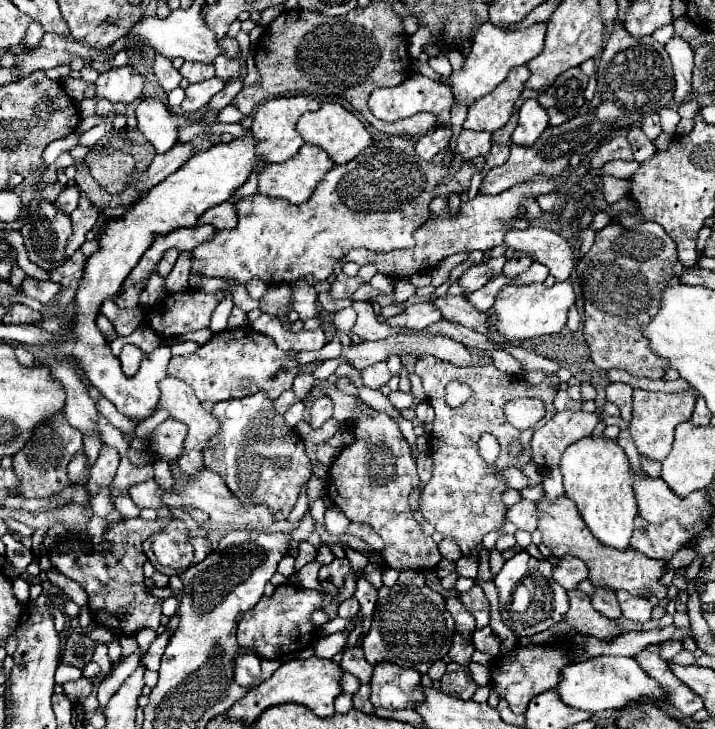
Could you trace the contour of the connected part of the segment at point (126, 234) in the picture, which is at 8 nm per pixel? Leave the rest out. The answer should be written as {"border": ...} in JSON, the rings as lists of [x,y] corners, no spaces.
{"border":[[[248,131],[246,137],[242,139],[212,145],[210,149],[190,157],[178,171],[168,175],[164,181],[154,185],[144,197],[132,203],[122,217],[110,219],[104,225],[104,229],[98,233],[98,247],[100,247],[98,253],[86,259],[86,269],[82,273],[82,281],[78,281],[78,291],[74,297],[76,309],[74,309],[72,325],[64,331],[64,335],[60,335],[54,341],[56,345],[54,353],[56,357],[74,359],[78,367],[86,373],[88,381],[106,399],[110,399],[120,413],[136,419],[138,423],[150,417],[152,409],[158,403],[159,383],[162,377],[168,375],[166,365],[172,359],[172,353],[170,347],[158,347],[142,361],[134,377],[126,377],[120,369],[118,357],[112,355],[108,341],[96,327],[96,317],[100,313],[100,307],[106,299],[114,299],[114,295],[120,293],[122,281],[130,275],[130,269],[136,265],[142,253],[152,245],[156,235],[170,233],[178,227],[194,227],[198,223],[198,217],[206,209],[230,199],[236,193],[236,189],[244,185],[248,175],[254,169],[262,167],[260,157],[256,157],[254,153],[254,145],[256,139]]]}

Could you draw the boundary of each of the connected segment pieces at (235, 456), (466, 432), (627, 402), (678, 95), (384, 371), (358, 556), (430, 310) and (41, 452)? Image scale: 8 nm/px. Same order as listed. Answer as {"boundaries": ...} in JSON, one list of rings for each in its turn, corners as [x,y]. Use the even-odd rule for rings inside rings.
{"boundaries":[[[[264,391],[242,399],[220,401],[214,405],[212,413],[220,419],[222,427],[204,449],[206,467],[220,473],[228,489],[240,501],[266,503],[276,521],[286,519],[298,499],[300,485],[312,477],[312,461],[298,433],[274,411],[272,399]]],[[[418,357],[416,359],[416,369],[414,373],[422,379],[426,397],[430,405],[434,407],[436,419],[434,419],[434,429],[432,429],[432,439],[430,439],[430,455],[434,459],[434,473],[432,479],[424,487],[422,495],[422,515],[428,523],[436,527],[444,537],[454,537],[464,555],[476,555],[476,545],[482,541],[482,537],[488,531],[496,531],[506,513],[506,505],[502,503],[502,493],[508,489],[508,485],[502,481],[500,473],[488,475],[486,473],[486,461],[478,453],[478,439],[482,433],[490,433],[498,439],[500,443],[500,455],[496,461],[496,469],[502,471],[506,467],[522,467],[532,460],[530,442],[535,430],[542,427],[554,413],[554,393],[558,393],[558,383],[560,379],[556,375],[546,375],[542,383],[530,385],[528,381],[502,373],[494,365],[470,365],[470,367],[456,367],[450,365],[448,361],[442,359],[432,359],[432,357]],[[450,381],[460,381],[470,385],[472,397],[460,405],[458,409],[452,409],[444,401],[444,389]],[[518,397],[538,397],[544,399],[544,409],[546,415],[528,431],[518,431],[514,429],[506,417],[504,417],[504,405],[510,399]],[[520,439],[522,441],[522,453],[518,457],[508,455],[508,445],[512,441]]],[[[610,383],[606,387],[606,399],[618,405],[624,421],[632,419],[632,387],[626,383]]],[[[672,37],[666,43],[666,51],[670,55],[672,67],[674,67],[674,79],[676,79],[676,89],[674,89],[674,101],[680,105],[686,101],[692,93],[692,69],[694,69],[694,53],[690,45],[680,39]]],[[[376,363],[372,367],[366,367],[364,369],[364,375],[362,375],[362,381],[366,387],[370,389],[380,389],[382,385],[386,385],[390,381],[390,371],[386,367],[386,363]]],[[[346,547],[346,559],[350,561],[350,567],[352,567],[354,571],[358,571],[358,573],[368,565],[368,557],[366,557],[364,553],[360,553],[360,551],[350,549],[350,547]]],[[[428,301],[424,303],[416,303],[416,305],[408,305],[408,309],[402,315],[390,317],[386,323],[390,327],[408,327],[408,329],[426,329],[428,325],[436,323],[438,319],[442,319],[442,315],[438,313],[438,309],[434,309],[434,305],[430,305]]],[[[62,415],[38,427],[30,443],[14,455],[14,473],[20,477],[18,495],[26,499],[44,499],[44,497],[52,497],[60,493],[62,489],[66,489],[70,485],[66,467],[78,451],[82,451],[82,433],[70,427]]]]}

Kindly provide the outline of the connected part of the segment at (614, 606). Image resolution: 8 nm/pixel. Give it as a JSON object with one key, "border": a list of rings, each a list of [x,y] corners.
{"border":[[[594,589],[592,593],[592,605],[596,611],[600,611],[602,615],[606,615],[608,619],[622,619],[622,613],[618,609],[618,601],[616,601],[616,593],[612,589]]]}

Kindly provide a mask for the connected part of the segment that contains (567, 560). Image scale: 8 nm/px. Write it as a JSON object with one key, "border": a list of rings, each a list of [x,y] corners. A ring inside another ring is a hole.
{"border":[[[560,557],[560,561],[554,565],[554,581],[558,581],[566,591],[576,589],[582,579],[588,577],[586,565],[578,557]]]}

